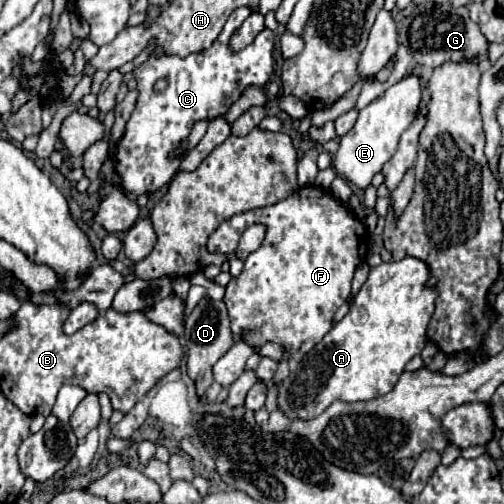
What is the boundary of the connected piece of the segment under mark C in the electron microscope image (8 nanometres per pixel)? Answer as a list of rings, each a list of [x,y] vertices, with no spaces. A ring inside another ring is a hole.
[[[237,7],[237,11],[229,15],[219,37],[205,51],[191,53],[187,57],[153,53],[143,65],[133,71],[139,97],[135,111],[127,121],[125,135],[115,145],[113,153],[115,173],[121,177],[121,189],[129,199],[137,199],[143,193],[153,193],[173,181],[173,175],[177,175],[185,153],[175,157],[171,157],[171,153],[183,145],[197,121],[211,121],[215,117],[223,117],[247,87],[263,87],[269,81],[273,73],[275,47],[275,35],[271,29],[265,27],[255,37],[255,41],[239,53],[233,53],[227,47],[229,37],[249,15],[249,7]],[[161,77],[169,81],[169,87],[163,93],[155,93],[153,83]]]

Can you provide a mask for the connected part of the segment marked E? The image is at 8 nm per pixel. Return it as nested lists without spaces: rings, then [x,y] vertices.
[[[409,71],[401,81],[391,85],[379,99],[371,101],[365,109],[361,109],[355,127],[345,137],[341,137],[339,149],[333,155],[333,167],[335,167],[337,175],[345,177],[349,183],[353,183],[363,190],[367,189],[373,175],[379,173],[381,167],[397,151],[401,133],[405,129],[409,129],[413,119],[419,115],[419,105],[421,105],[423,95],[425,95],[423,77]]]

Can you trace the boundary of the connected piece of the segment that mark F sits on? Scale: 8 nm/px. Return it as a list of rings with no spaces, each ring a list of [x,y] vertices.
[[[307,185],[277,205],[229,217],[213,231],[209,239],[223,239],[219,241],[219,249],[235,249],[237,241],[229,239],[241,239],[243,231],[255,223],[267,227],[265,241],[245,259],[243,273],[229,281],[223,297],[229,309],[231,331],[235,339],[243,339],[253,347],[269,341],[279,343],[287,351],[291,349],[291,357],[295,361],[301,361],[333,327],[335,311],[349,297],[355,269],[363,261],[363,255],[367,255],[367,227],[341,201],[333,199],[333,195],[325,193],[321,187]]]

